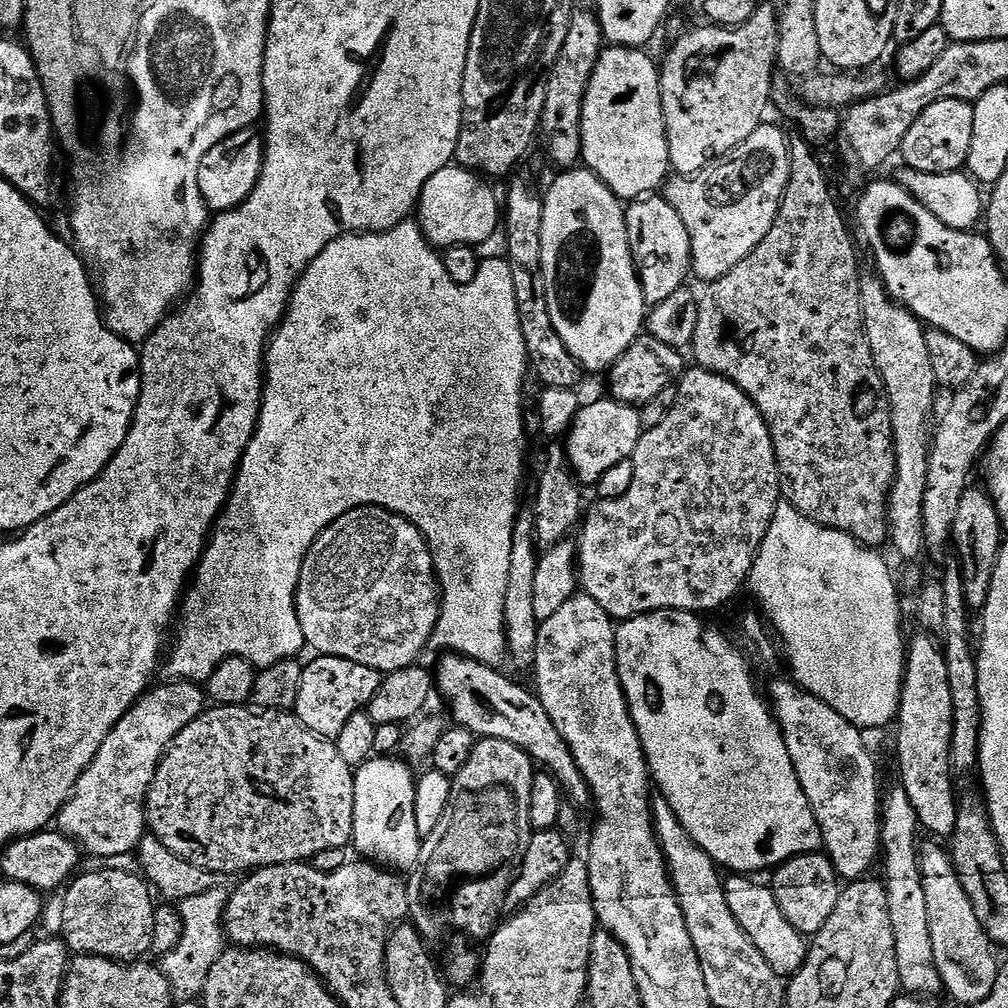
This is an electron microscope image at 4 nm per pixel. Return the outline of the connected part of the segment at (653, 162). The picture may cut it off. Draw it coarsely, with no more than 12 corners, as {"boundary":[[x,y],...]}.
{"boundary":[[601,51],[582,160],[621,201],[665,183],[657,61]]}

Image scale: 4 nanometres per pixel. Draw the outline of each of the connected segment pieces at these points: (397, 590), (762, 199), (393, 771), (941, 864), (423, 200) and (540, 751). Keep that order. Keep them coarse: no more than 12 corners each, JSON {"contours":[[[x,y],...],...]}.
{"contours":[[[397,512],[304,555],[305,645],[382,674],[429,647],[442,592]],[[763,123],[664,199],[691,271],[722,278],[770,234],[792,175]],[[403,759],[355,769],[352,844],[419,862],[417,777]],[[921,843],[934,962],[971,1006],[994,990],[997,949],[951,855]],[[449,166],[426,182],[429,244],[481,246],[502,224],[483,175]],[[447,653],[434,674],[454,722],[552,768],[573,803],[591,792],[540,697]]]}

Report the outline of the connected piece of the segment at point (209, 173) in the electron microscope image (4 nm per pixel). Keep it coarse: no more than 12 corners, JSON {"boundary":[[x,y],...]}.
{"boundary":[[251,126],[200,159],[194,184],[219,214],[251,194],[265,137]]}

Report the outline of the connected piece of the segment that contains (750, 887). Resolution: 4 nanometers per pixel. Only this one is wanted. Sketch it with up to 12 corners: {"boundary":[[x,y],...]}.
{"boundary":[[744,874],[724,880],[734,918],[781,978],[810,944],[771,887]]}

